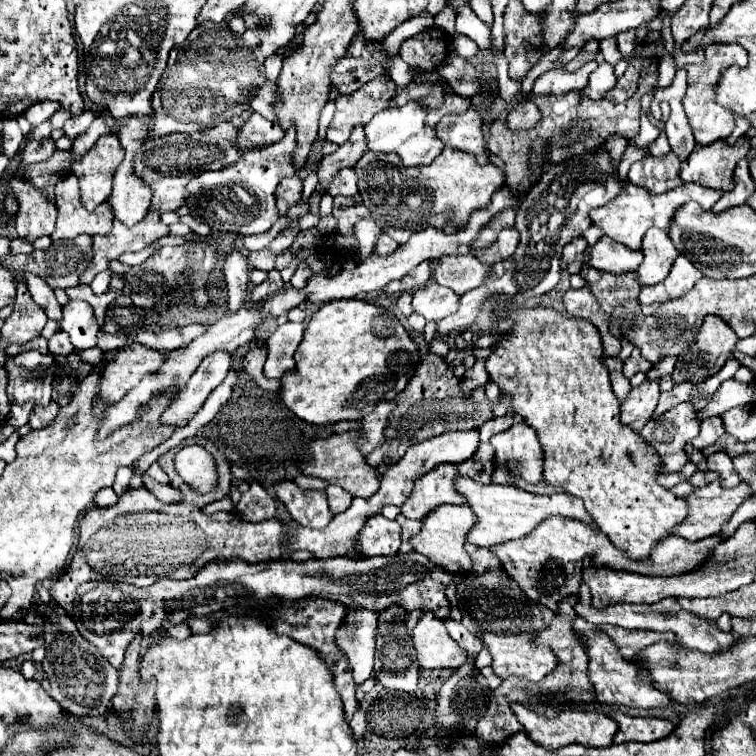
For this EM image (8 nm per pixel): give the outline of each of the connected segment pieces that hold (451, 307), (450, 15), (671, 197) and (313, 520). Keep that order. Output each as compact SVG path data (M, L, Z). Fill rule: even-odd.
M429 283L413 293L413 309L427 321L445 319L453 315L457 307L459 307L459 295L449 287L441 287L437 283Z
M447 1L443 13L439 13L439 15L435 17L435 27L447 31L449 35L455 33L455 11L453 11L453 7L451 7L451 1Z
M625 183L625 187L621 189L621 195L617 195L617 199L607 203L605 207L593 209L589 213L589 219L591 219L591 225L599 227L613 241L623 243L625 247L631 247L631 249L639 249L641 239L643 239L643 235L649 227L659 227L663 231L669 229L669 219L673 217L673 211L677 211L677 207L681 207L681 203L697 201L701 207L711 209L713 203L717 203L717 199L721 195L723 195L723 191L713 191L713 189L695 185L695 183L685 183L683 187L677 187L673 191L665 191L665 193L659 193L659 195L651 195L645 187Z
M277 481L273 487L277 499L287 507L297 523L311 529L327 527L331 513L325 491L303 491L293 481Z

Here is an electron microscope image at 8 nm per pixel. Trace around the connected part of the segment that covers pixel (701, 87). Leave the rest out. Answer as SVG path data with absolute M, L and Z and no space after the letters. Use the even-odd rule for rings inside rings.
M741 45L707 47L703 63L685 65L685 69L687 69L687 93L683 97L683 107L685 107L685 113L687 113L687 119L689 119L689 125L693 129L697 145L709 145L717 139L729 137L729 133L735 129L733 113L725 111L723 107L717 107L715 95L713 95L713 87L715 87L717 79L721 77L721 71L725 71L725 67L729 67L733 63L737 63L739 67L745 67L745 63L747 63L747 51Z

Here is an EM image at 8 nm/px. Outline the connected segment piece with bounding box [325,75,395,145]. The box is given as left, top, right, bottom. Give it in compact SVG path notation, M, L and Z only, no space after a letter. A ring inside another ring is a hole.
M379 75L365 83L351 95L339 95L335 99L337 111L327 129L327 141L337 145L345 143L357 125L369 123L377 113L389 109L389 101L395 97L395 83L389 75Z

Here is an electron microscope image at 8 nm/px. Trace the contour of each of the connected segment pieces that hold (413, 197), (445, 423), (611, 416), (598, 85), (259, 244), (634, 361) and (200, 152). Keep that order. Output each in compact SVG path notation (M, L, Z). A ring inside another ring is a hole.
M445 147L431 165L415 167L405 167L395 153L367 151L353 169L363 205L371 211L377 225L397 243L405 243L411 233L427 225L455 231L467 223L471 211L489 205L493 193L505 183L505 175L493 163L477 165L475 155L453 147Z
M427 353L423 365L419 365L417 375L407 385L407 389L395 399L395 411L393 417L385 425L385 441L409 441L411 445L425 441L429 437L437 437L445 431L459 431L459 429L479 429L485 421L493 419L491 413L491 401L485 395L483 387L477 387L469 393L469 397L463 395L459 387L459 377L453 373L453 369L443 367L443 359Z
M499 305L495 315L501 319L513 319L517 329L495 343L493 353L485 359L485 369L491 373L491 379L501 387L503 393L513 395L509 413L525 417L525 423L535 429L543 449L545 481L583 499L593 523L619 551L625 553L627 559L649 559L653 547L667 539L671 529L687 519L689 509L685 497L677 497L657 483L661 459L653 447L649 447L649 443L637 431L619 421L619 399L613 395L609 371L603 363L601 335L597 335L597 329L589 321L565 317L555 309L545 307L513 309L509 305Z
M601 63L591 75L589 75L589 85L581 91L583 97L589 97L589 99L603 99L603 95L607 91L611 91L617 83L617 77L615 77L615 67L611 63Z
M280 217L269 231L257 235L244 236L243 245L248 250L266 248L269 246L270 242L272 242L283 230L288 228L289 225L289 220L285 217Z
M635 347L633 353L625 359L625 367L623 367L623 375L625 377L633 377L635 373L647 373L649 367L653 367L647 359L643 359L641 351Z
M229 121L219 123L213 129L197 131L193 135L185 133L173 133L163 137L165 141L165 159L151 159L151 165L135 165L135 171L153 187L153 203L149 209L153 211L175 211L187 203L191 193L187 191L187 183L201 175L203 171L219 171L227 167L229 163L237 163L241 159L239 147L233 143L233 137L237 135L237 127Z

